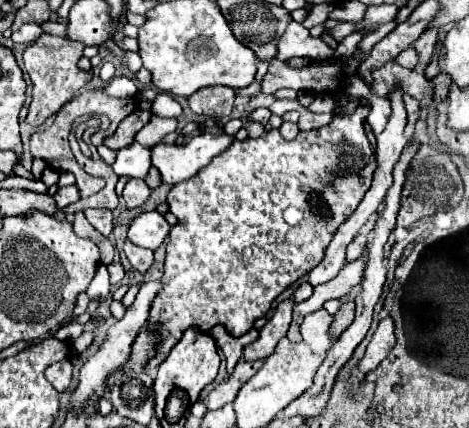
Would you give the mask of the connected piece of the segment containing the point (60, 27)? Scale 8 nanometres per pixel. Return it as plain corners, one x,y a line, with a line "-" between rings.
43,22
41,28
53,36
67,36
67,22

